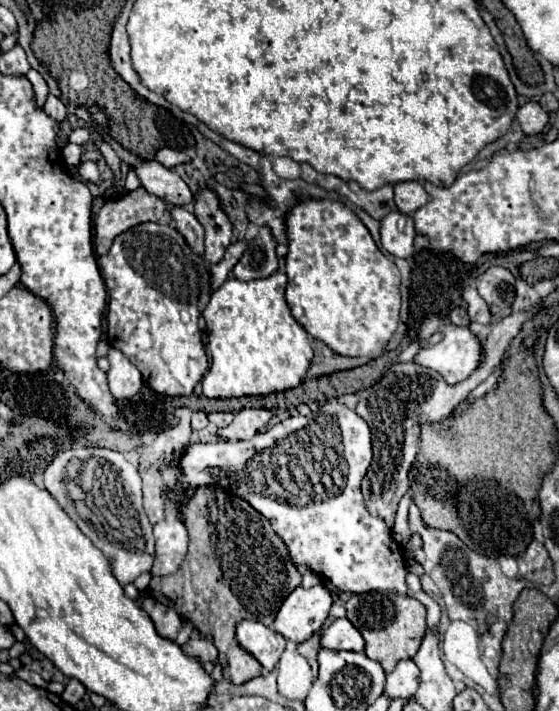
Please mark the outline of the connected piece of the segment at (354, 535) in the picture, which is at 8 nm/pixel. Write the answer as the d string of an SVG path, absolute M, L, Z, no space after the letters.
M337 401L325 403L319 409L319 417L315 417L315 421L319 423L319 427L309 427L309 431L301 431L297 439L285 439L285 443L281 443L283 437L299 431L297 417L289 417L287 421L277 423L273 429L257 433L249 441L189 443L189 447L185 447L183 455L177 459L177 467L181 471L183 505L191 497L189 489L207 485L223 487L225 491L229 489L233 495L245 499L255 511L259 511L265 519L271 521L273 531L287 545L289 559L293 559L293 565L307 565L311 571L329 579L341 591L349 593L387 591L405 595L407 565L401 545L393 541L389 527L381 519L371 517L363 505L361 479L371 465L371 433L367 423L355 411Z

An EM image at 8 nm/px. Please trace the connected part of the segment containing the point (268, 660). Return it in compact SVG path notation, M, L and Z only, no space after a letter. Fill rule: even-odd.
M241 621L235 627L235 639L241 649L249 651L267 671L273 671L285 651L285 637L257 621Z

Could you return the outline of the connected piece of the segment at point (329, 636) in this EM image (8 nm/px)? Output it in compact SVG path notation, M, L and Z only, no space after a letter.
M335 619L327 629L321 631L321 641L319 645L323 649L345 649L345 651L363 651L365 641L361 633L351 625L349 619Z

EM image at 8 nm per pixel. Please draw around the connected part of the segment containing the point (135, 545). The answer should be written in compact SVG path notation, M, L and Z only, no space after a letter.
M101 447L67 449L47 465L45 489L93 545L103 551L121 585L133 583L141 573L151 569L155 537L141 503L141 477L123 453Z

